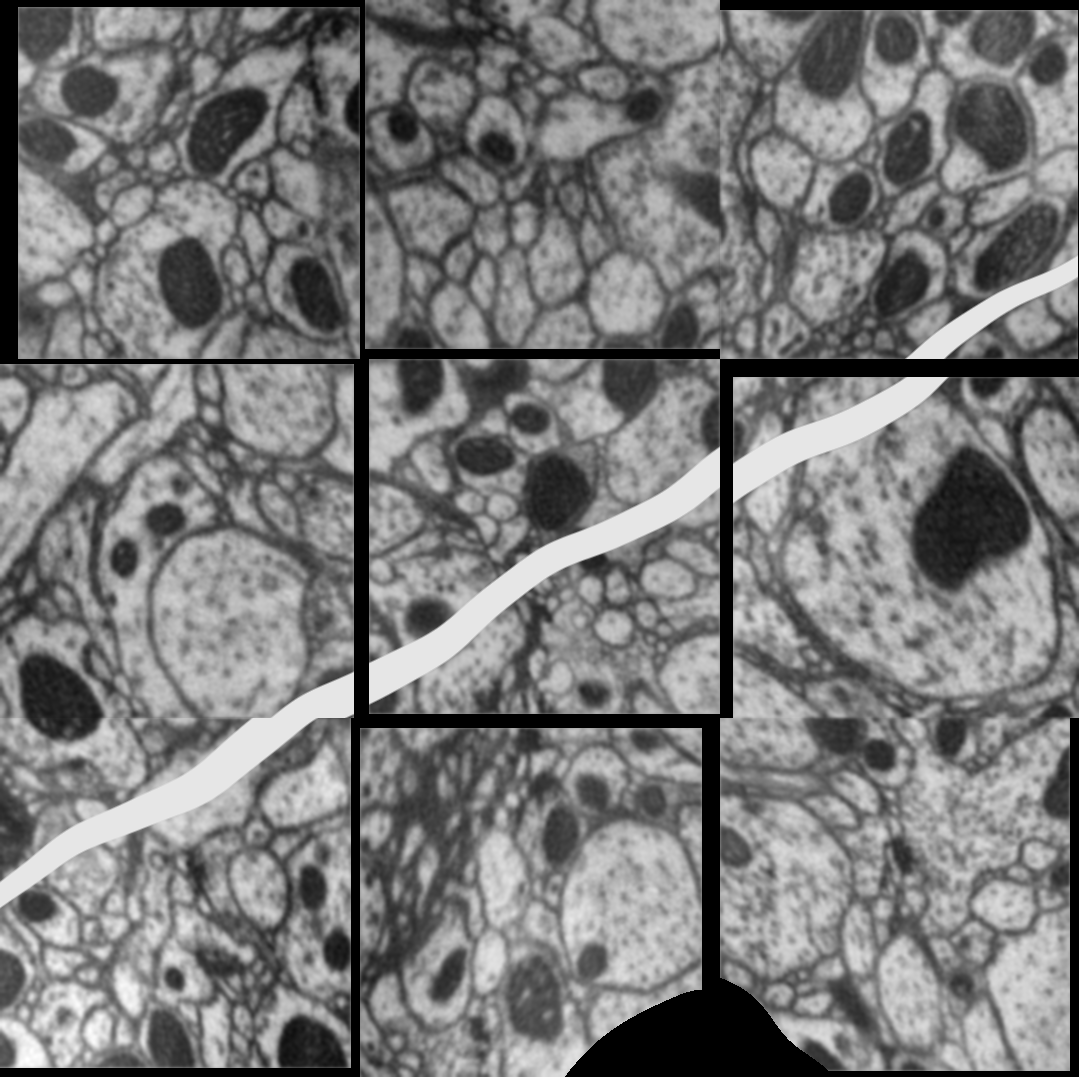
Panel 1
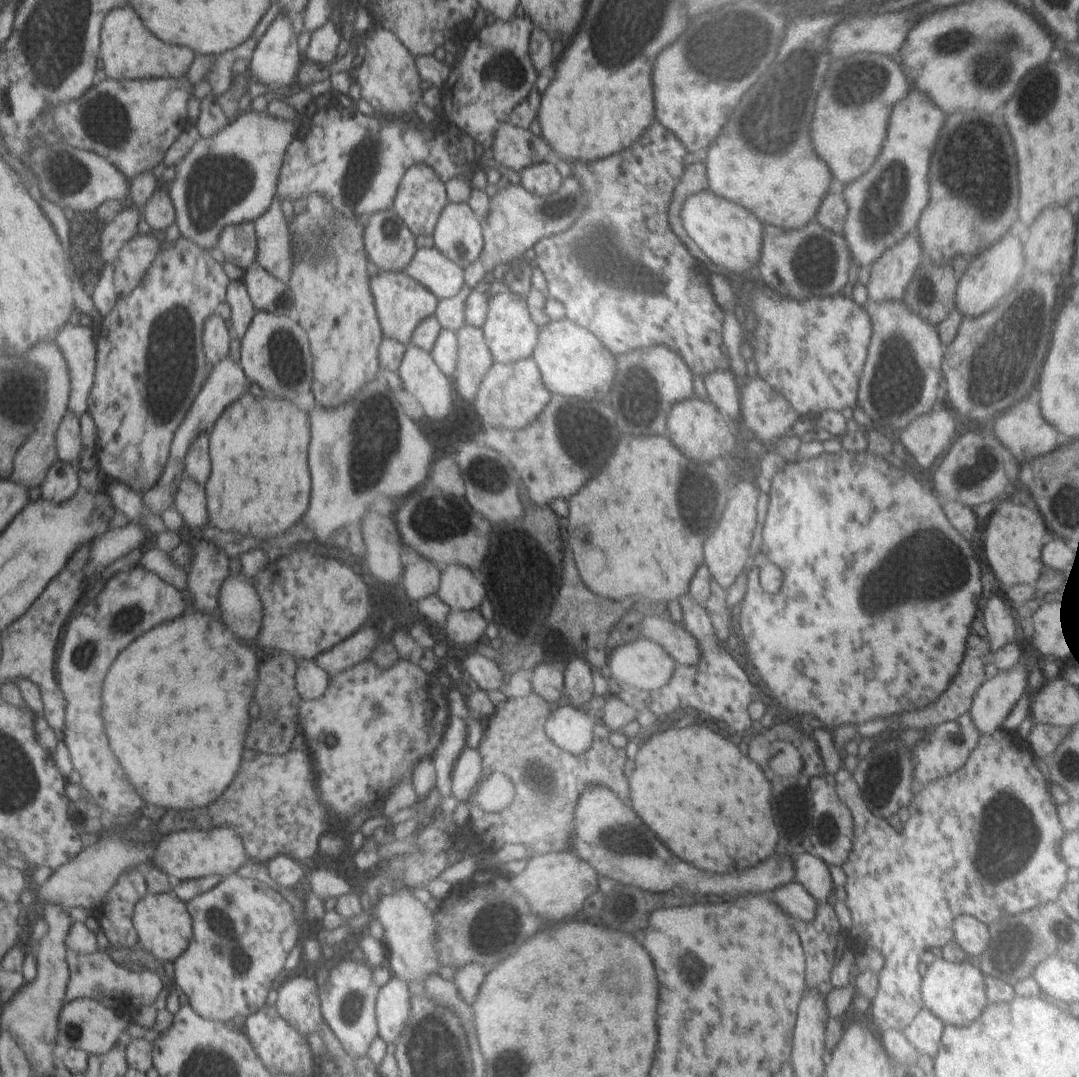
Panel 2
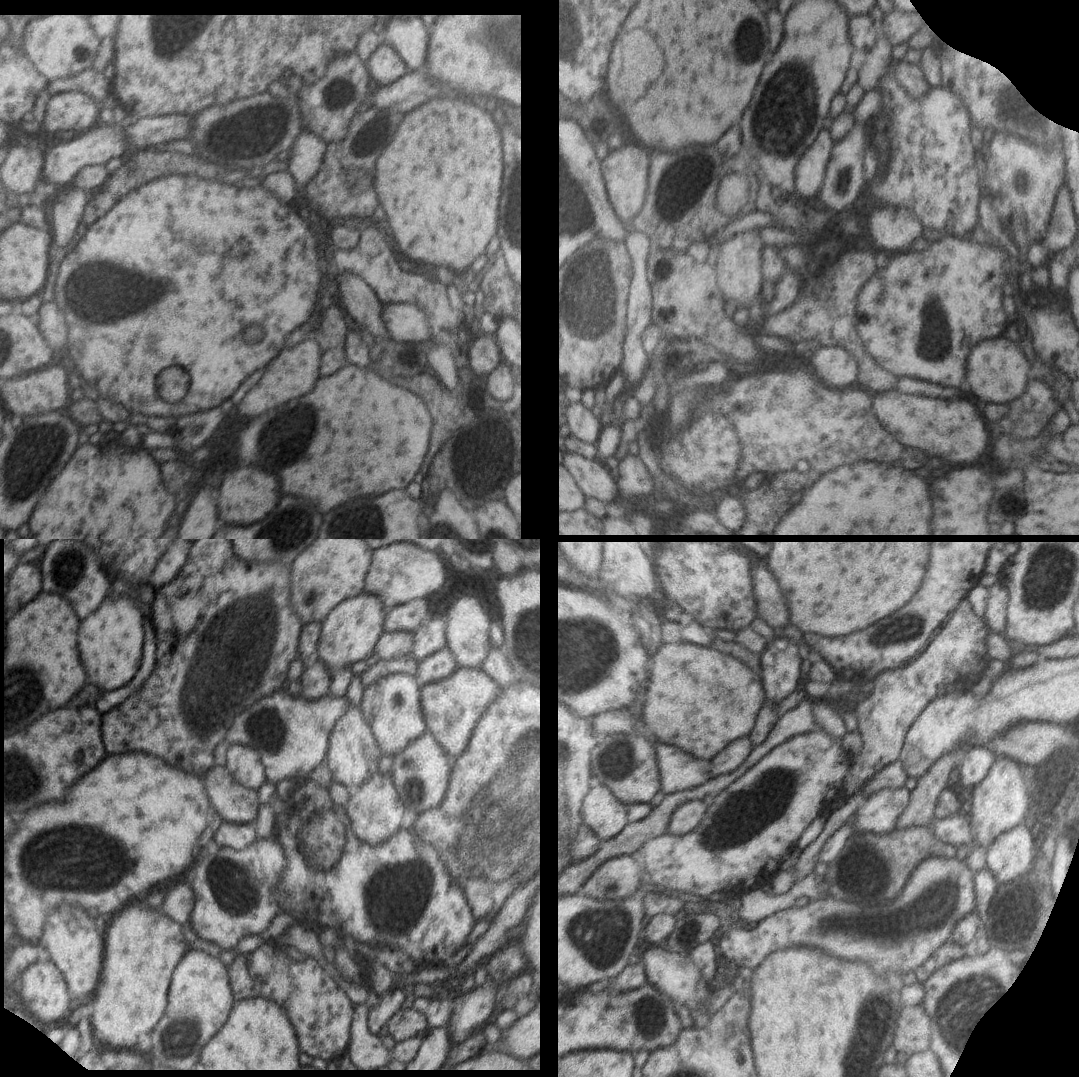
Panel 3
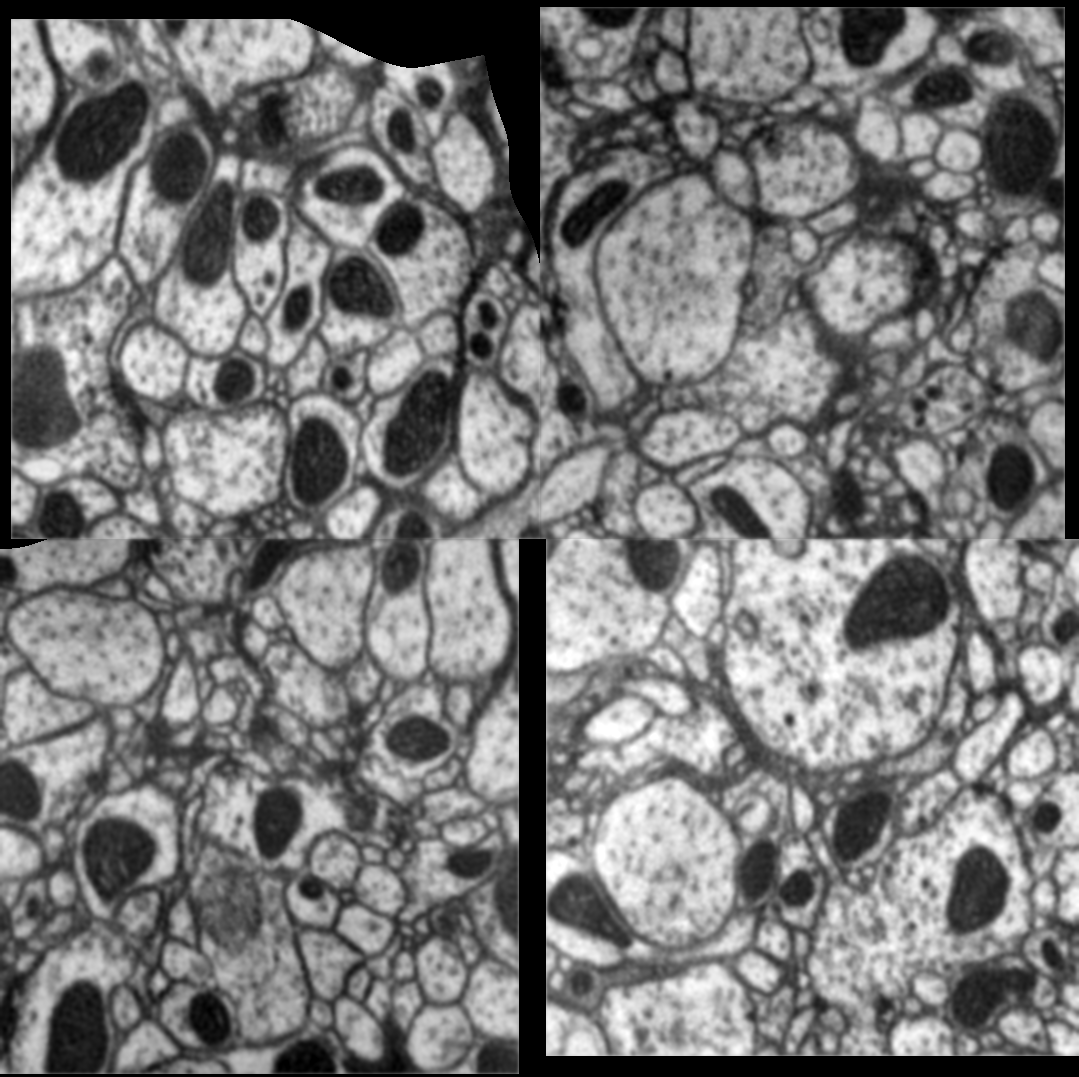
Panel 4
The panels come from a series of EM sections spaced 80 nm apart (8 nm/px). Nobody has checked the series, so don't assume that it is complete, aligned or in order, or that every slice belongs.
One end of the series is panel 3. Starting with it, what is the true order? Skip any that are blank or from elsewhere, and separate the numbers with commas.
3, 4, 2, 1

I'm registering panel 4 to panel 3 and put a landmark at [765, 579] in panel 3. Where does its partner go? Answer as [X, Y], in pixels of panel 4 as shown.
[753, 200]

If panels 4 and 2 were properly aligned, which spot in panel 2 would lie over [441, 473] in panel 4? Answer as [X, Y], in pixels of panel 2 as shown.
[1024, 406]

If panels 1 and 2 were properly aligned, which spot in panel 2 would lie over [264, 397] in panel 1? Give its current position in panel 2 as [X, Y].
[246, 475]

